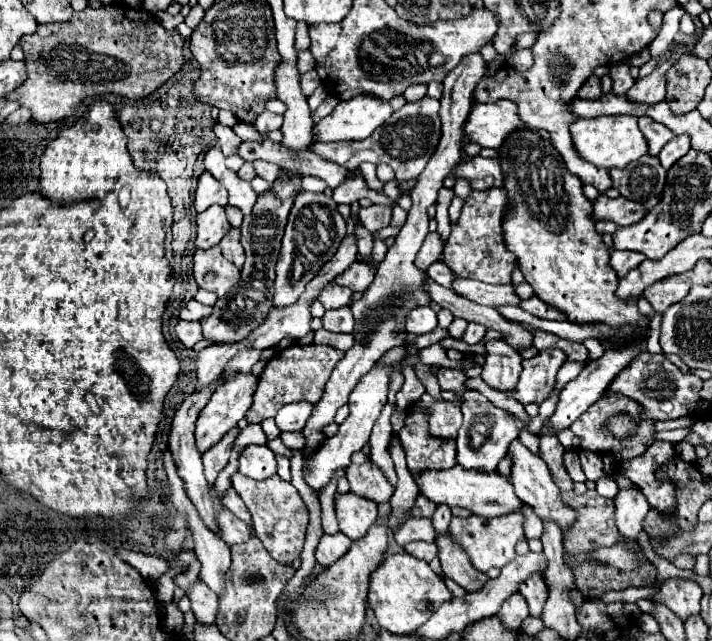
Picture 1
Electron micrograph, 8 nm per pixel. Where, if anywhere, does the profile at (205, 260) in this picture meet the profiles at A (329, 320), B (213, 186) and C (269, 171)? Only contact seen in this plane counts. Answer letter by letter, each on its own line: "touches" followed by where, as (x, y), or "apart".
A: apart
B: apart
C: apart

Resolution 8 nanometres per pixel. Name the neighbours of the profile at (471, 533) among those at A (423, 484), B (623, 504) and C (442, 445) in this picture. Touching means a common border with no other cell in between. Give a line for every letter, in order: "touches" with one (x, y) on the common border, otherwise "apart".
A: touches (495, 515)
B: apart
C: apart

